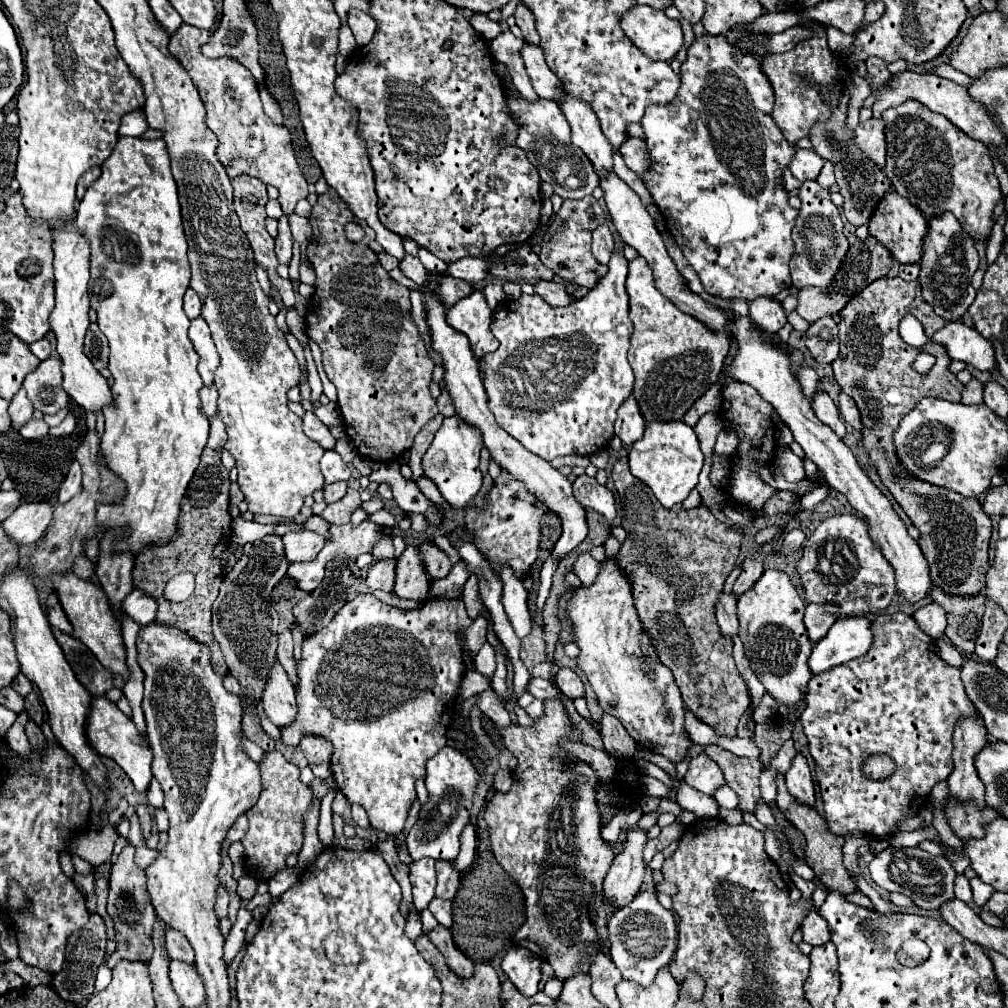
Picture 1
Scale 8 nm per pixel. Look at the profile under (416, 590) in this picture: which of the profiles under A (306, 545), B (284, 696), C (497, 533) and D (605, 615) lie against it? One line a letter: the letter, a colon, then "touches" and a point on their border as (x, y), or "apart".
A: apart
B: apart
C: apart
D: apart

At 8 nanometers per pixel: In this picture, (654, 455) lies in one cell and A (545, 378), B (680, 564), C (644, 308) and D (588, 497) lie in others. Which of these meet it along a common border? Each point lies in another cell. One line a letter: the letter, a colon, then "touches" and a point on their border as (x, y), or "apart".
A: apart
B: touches (648, 486)
C: touches (665, 421)
D: apart

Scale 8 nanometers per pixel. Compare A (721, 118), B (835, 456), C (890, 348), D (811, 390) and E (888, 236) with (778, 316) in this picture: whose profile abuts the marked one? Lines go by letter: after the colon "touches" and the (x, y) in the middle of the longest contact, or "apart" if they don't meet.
A: touches (761, 295)
B: touches (750, 320)
C: apart
D: apart
E: apart

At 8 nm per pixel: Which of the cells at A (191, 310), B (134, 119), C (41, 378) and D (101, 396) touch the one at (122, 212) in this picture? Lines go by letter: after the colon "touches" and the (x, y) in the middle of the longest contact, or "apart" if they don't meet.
A: touches (182, 305)
B: touches (130, 136)
C: apart
D: touches (89, 261)

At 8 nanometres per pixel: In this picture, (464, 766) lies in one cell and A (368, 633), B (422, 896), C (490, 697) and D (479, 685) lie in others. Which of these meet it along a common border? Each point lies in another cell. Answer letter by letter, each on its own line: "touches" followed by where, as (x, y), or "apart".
A: touches (431, 757)
B: touches (426, 857)
C: apart
D: apart

